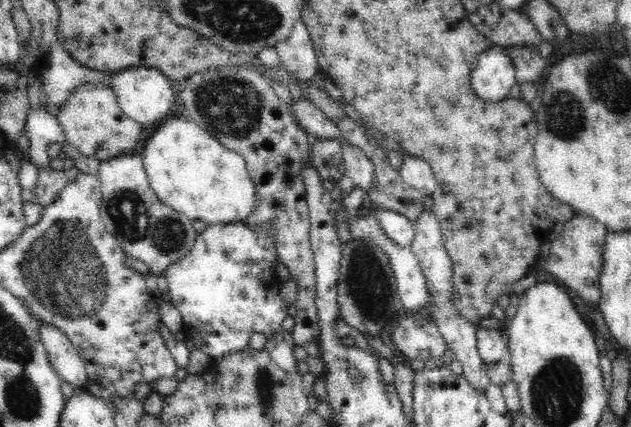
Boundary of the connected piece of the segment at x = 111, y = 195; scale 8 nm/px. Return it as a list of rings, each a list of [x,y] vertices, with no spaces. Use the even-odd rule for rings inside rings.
[[[140,154],[121,155],[100,162],[97,175],[102,184],[100,216],[105,229],[117,238],[129,256],[144,262],[150,274],[163,275],[170,265],[192,249],[198,236],[194,222],[163,204],[154,194]]]

